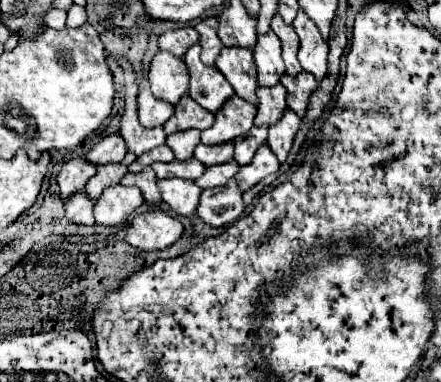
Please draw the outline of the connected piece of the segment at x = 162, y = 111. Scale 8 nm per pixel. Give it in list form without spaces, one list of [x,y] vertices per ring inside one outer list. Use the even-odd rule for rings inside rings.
[[[147,84],[141,86],[137,102],[139,102],[139,122],[147,128],[165,124],[167,118],[171,118],[171,114],[173,114],[173,104],[155,98]]]

